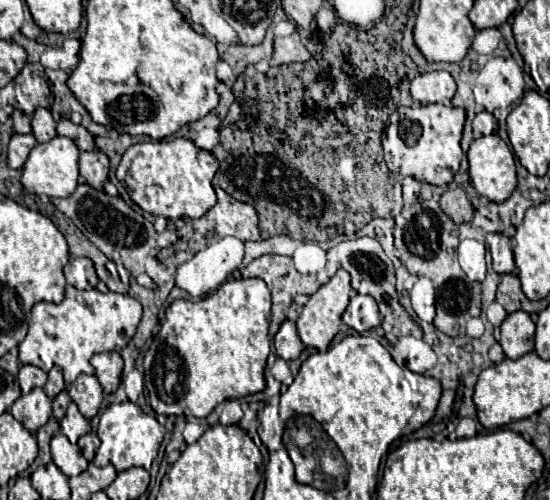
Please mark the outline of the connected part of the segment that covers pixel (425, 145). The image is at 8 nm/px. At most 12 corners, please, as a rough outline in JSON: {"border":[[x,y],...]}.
{"border":[[396,108],[382,134],[390,172],[448,186],[466,112]]}

